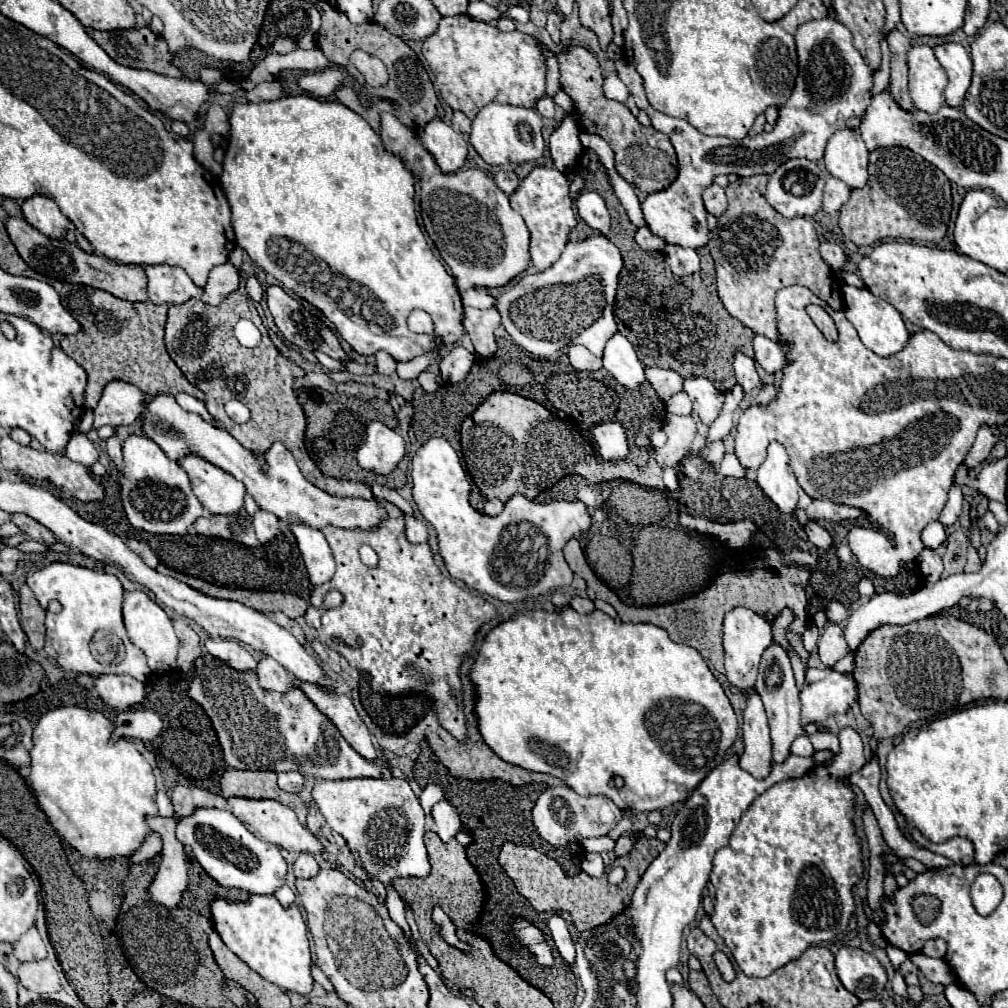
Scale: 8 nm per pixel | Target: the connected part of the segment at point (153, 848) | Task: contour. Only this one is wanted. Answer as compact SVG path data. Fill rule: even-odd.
M151 834L153 836L153 844L143 844L143 848L139 850L139 852L135 852L133 856L131 856L131 862L147 862L147 860L151 860L155 854L159 854L161 852L161 838L159 838L159 834Z

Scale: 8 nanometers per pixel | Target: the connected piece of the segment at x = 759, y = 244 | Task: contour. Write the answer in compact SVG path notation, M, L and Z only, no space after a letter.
M767 176L739 178L737 190L727 190L729 208L719 216L717 228L711 232L709 250L717 270L717 292L725 310L761 334L779 342L775 294L781 288L799 284L823 298L833 310L843 308L841 288L835 286L831 268L819 256L819 238L807 218L783 218L765 200Z

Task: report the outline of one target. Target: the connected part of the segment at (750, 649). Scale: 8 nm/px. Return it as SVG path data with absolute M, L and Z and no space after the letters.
M737 606L735 610L731 610L723 620L723 648L725 648L725 676L727 676L727 680L741 690L755 686L761 654L767 646L771 646L771 642L773 642L771 624L763 616L755 614L753 610L747 610L743 606Z

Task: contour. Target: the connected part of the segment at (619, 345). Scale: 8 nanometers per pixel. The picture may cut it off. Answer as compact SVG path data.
M615 334L607 342L605 352L603 352L603 366L625 388L641 390L649 386L643 364L639 362L631 342L621 334Z

